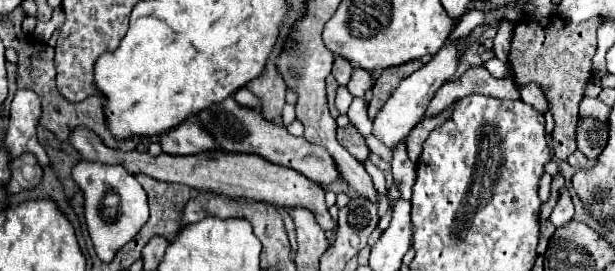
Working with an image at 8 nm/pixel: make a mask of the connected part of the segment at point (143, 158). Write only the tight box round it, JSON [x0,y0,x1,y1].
[67,128,335,232]

